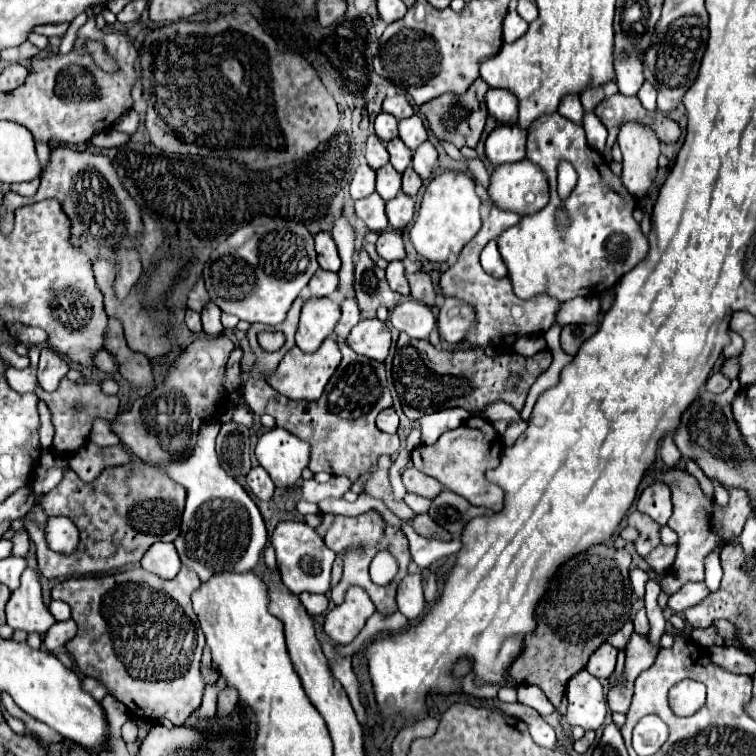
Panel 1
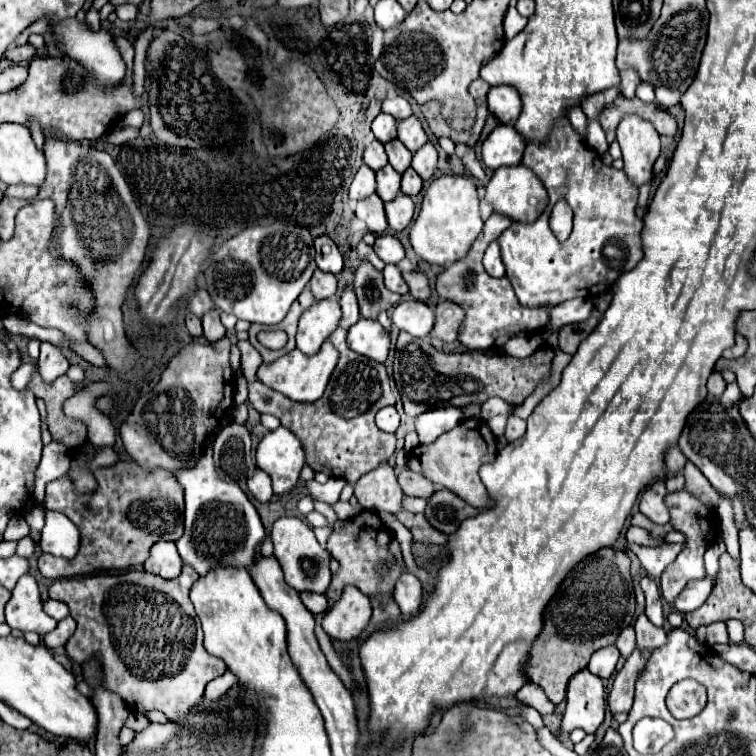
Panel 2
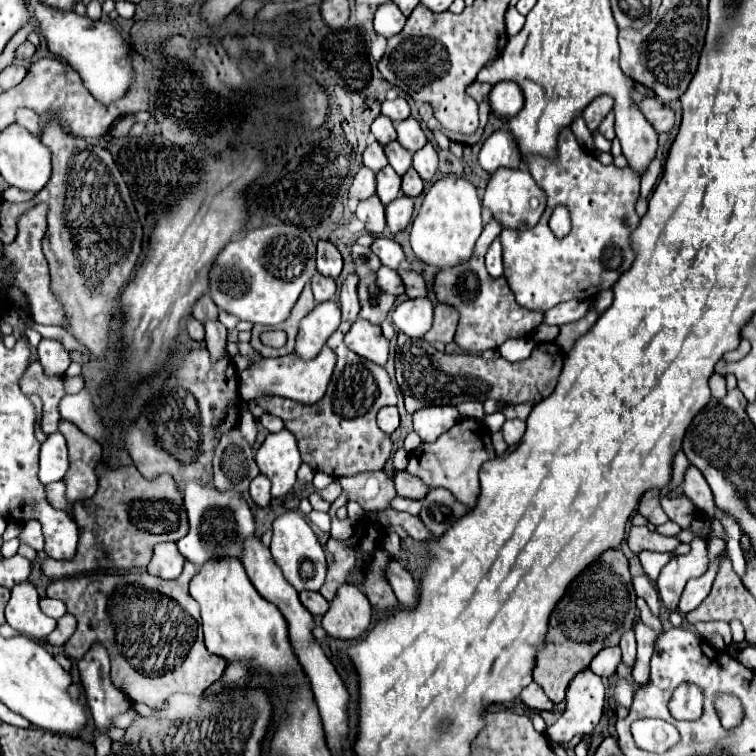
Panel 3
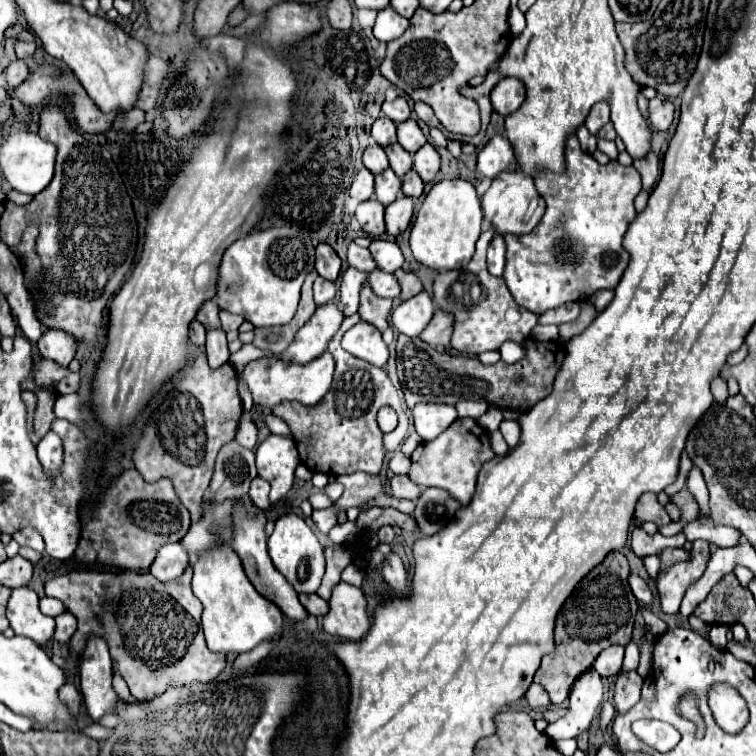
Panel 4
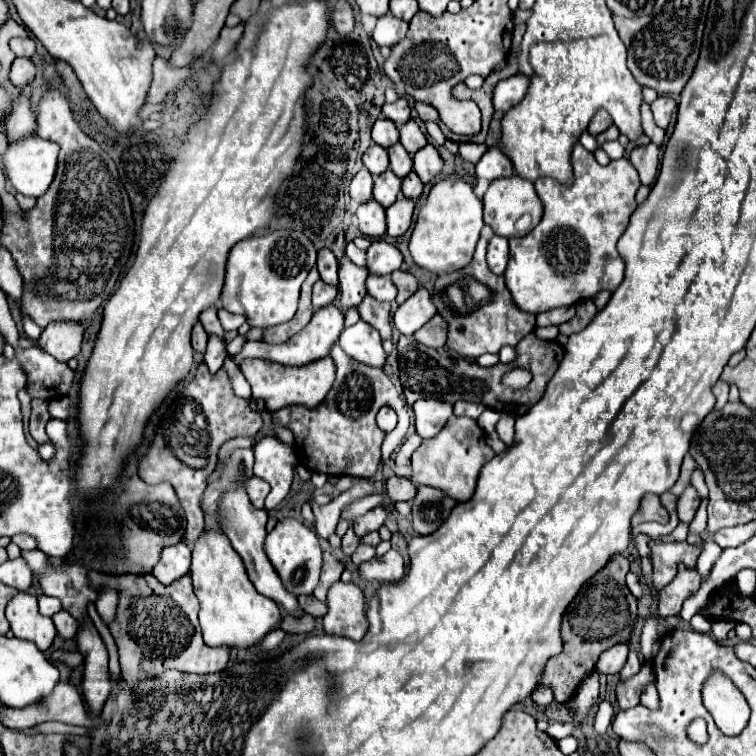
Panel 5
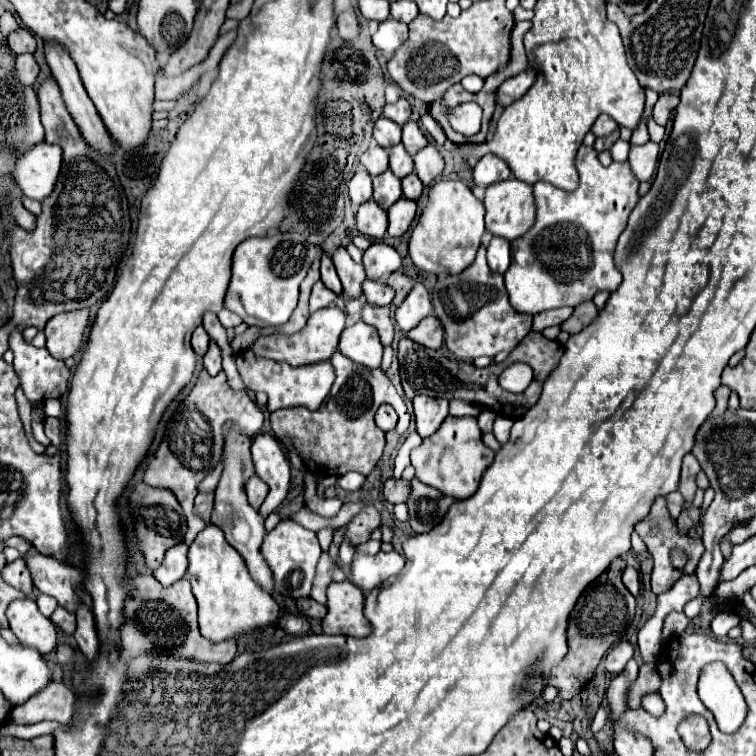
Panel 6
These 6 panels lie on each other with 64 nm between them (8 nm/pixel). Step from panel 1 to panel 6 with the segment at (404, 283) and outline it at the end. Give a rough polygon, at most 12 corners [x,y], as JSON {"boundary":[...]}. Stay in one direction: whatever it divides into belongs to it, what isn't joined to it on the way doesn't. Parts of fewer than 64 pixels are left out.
{"boundary":[[364,280],[370,304],[386,306],[394,290],[382,280]]}

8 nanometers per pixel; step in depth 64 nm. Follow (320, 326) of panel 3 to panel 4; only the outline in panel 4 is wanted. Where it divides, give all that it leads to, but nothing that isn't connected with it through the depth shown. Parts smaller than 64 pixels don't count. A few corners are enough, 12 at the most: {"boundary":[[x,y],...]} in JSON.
{"boundary":[[318,306],[280,358],[306,364],[326,350],[344,316]]}

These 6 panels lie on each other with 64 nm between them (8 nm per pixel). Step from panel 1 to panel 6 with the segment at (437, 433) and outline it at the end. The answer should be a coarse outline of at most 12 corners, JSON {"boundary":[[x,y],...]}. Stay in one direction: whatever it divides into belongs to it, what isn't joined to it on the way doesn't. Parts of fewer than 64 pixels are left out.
{"boundary":[[414,398],[416,428],[432,436],[448,416],[448,400]]}

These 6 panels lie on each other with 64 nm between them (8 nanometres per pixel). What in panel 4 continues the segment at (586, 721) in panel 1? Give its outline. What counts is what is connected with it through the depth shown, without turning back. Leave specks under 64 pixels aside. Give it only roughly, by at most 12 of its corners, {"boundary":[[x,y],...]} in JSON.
{"boundary":[[576,678],[564,718],[544,730],[554,742],[586,732],[600,714],[602,678]]}

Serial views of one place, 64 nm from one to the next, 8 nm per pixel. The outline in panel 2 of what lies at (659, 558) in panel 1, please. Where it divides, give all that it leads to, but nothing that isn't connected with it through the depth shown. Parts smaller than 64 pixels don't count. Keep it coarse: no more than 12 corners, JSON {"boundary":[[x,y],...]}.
{"boundary":[[682,544],[625,545],[654,580],[676,560]]}

